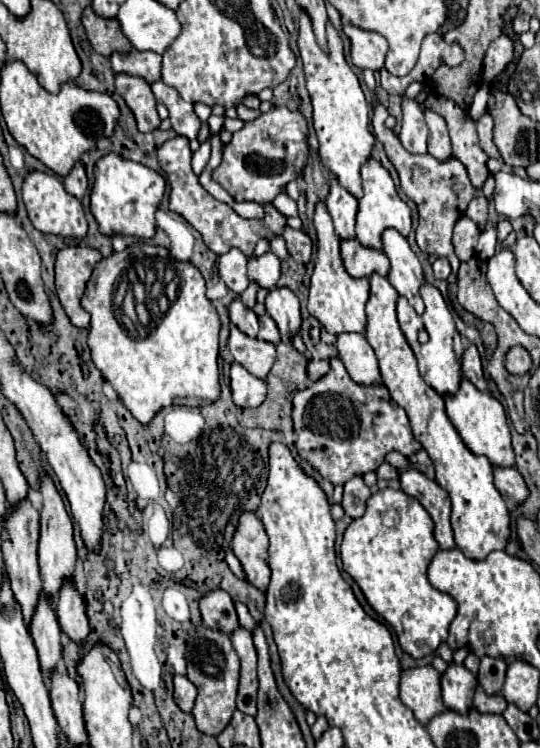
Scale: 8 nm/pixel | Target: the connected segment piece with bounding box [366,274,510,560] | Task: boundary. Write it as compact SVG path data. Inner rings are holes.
M372 274L370 300L366 304L366 314L368 314L366 340L376 352L380 372L382 372L386 388L390 390L392 400L406 410L414 438L424 446L424 450L430 454L434 462L436 482L450 496L452 530L454 530L456 546L464 552L466 558L484 560L490 552L504 550L508 544L508 538L510 538L508 506L494 486L494 474L492 474L490 460L486 456L476 456L466 448L466 444L462 442L456 428L446 416L444 398L436 394L420 378L414 352L410 344L406 342L398 326L398 320L396 320L396 302L398 302L398 292L394 290L394 286L386 278Z

